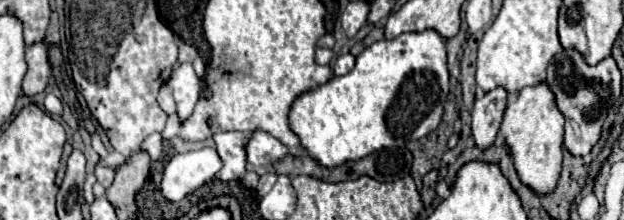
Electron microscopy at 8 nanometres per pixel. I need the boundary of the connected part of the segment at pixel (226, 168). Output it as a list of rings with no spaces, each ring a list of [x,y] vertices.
[[[217,131],[213,135],[213,141],[219,145],[219,153],[223,159],[223,169],[217,173],[217,179],[243,179],[243,175],[247,173],[245,145],[247,139],[251,139],[251,135],[253,131]]]

